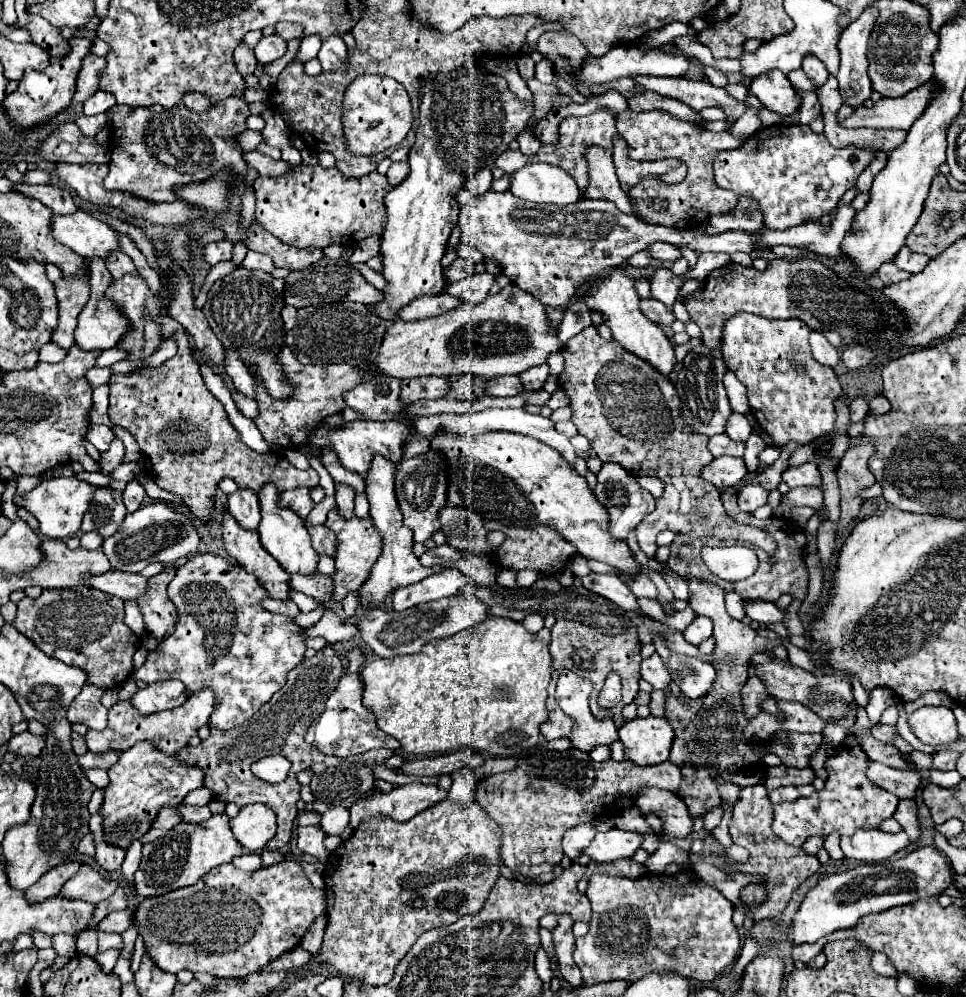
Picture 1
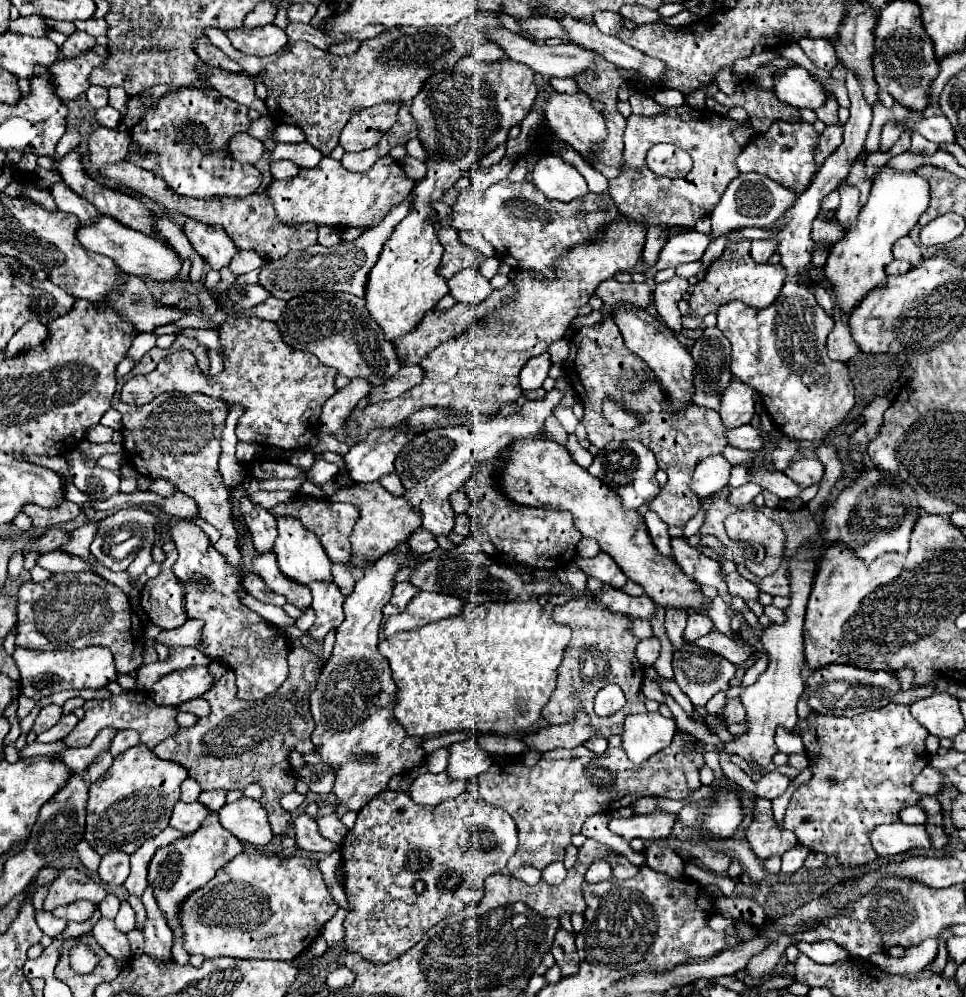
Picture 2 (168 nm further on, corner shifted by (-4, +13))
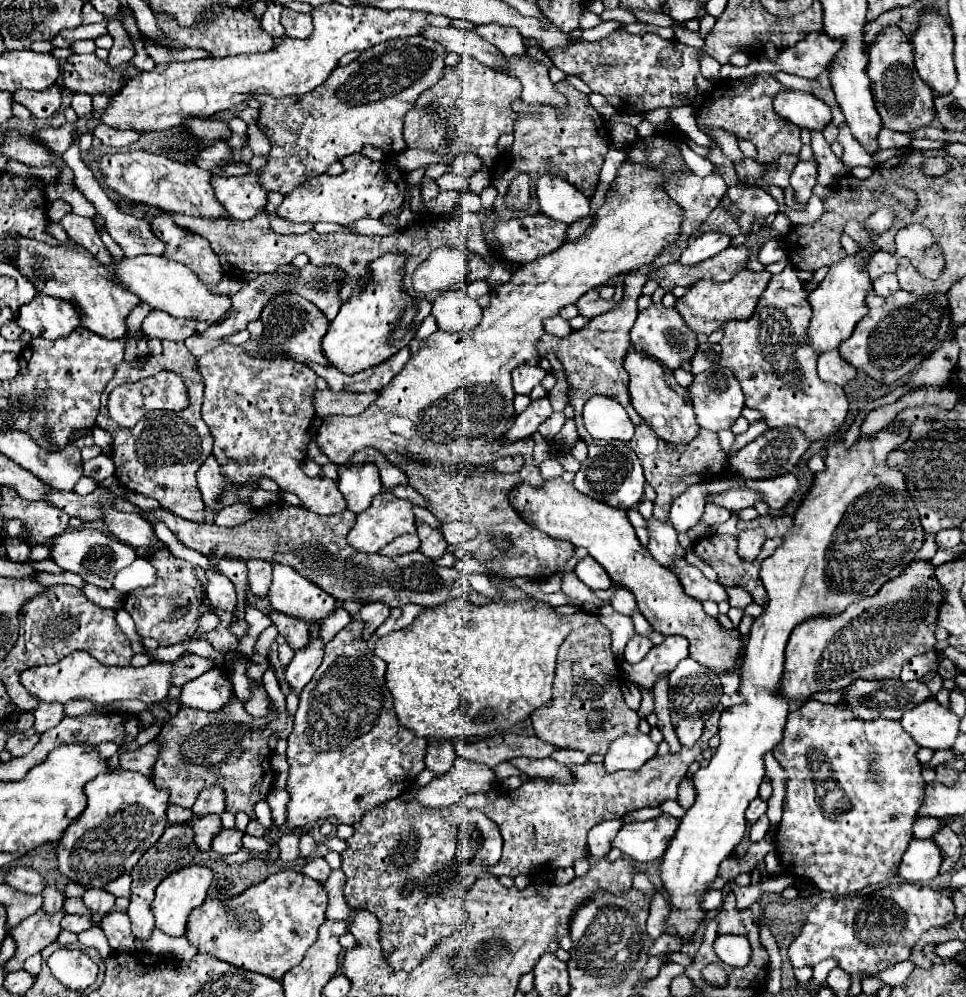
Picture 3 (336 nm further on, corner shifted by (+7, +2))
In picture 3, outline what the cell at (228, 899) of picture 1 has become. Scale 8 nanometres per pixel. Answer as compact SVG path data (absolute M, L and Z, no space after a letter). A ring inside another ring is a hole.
M279 871L243 893L217 901L207 899L187 919L187 939L201 955L211 955L235 967L281 979L301 963L305 951L315 943L317 929L325 921L327 891L301 871Z

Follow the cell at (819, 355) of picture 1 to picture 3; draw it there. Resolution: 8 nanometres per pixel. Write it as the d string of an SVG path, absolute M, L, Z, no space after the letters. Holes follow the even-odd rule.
M839 349L825 351L825 353L819 355L817 373L823 381L829 381L829 383L835 383L835 385L841 385L841 387L845 383L849 383L851 379L855 379L855 375L857 375L855 367L845 363L845 359L841 359Z

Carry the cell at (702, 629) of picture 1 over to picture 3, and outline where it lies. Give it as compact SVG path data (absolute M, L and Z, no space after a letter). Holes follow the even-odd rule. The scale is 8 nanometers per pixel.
M671 635L661 645L653 647L641 663L633 667L621 663L621 673L639 687L653 687L657 677L669 675L685 657L689 657L689 641L681 635Z

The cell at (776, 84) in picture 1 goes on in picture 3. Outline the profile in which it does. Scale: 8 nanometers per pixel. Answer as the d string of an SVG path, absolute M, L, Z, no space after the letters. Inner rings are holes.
M781 91L775 101L775 113L783 119L795 123L801 129L823 131L831 121L829 105L805 91Z

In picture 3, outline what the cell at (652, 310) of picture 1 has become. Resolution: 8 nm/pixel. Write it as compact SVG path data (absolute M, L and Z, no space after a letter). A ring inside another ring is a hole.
M593 289L593 291L587 291L579 301L577 301L577 307L579 307L579 315L587 317L587 319L593 319L601 313L607 313L611 309L617 307L617 301L613 299L601 299L599 291Z

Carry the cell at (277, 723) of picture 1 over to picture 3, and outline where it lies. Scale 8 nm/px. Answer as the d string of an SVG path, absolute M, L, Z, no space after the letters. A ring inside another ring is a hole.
M268 667L264 673L263 684L268 695L271 695L275 713L267 713L265 717L251 717L245 709L241 709L241 701L235 695L219 711L181 707L177 717L167 721L155 739L159 743L159 757L153 765L155 785L169 789L169 801L187 809L193 807L197 795L205 787L223 787L227 809L231 813L245 811L251 817L245 833L255 837L263 837L267 829L257 821L253 807L257 801L267 799L275 779L275 771L271 767L273 751L269 747L269 737L275 735L277 739L289 739L293 733L293 715L285 707L285 693L275 677L273 667ZM203 763L213 763L213 767Z

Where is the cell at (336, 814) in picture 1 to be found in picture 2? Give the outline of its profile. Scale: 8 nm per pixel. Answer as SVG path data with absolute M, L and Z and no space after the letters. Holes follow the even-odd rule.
M330 814L330 816L322 816L318 820L318 832L326 838L326 840L332 840L336 844L340 844L348 832L348 828L342 824L340 816L338 814Z

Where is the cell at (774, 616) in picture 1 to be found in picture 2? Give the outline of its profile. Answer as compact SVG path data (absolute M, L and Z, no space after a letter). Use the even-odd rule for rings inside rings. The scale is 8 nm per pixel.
M738 572L724 574L724 582L726 582L730 594L736 594L744 600L756 600L758 598L758 588L752 582L748 582L744 576L740 576Z

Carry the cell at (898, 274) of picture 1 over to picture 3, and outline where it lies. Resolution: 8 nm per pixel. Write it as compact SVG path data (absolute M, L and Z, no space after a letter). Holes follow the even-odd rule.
M887 273L887 275L881 275L875 283L873 283L873 291L877 295L889 295L891 291L897 291L899 289L899 281L897 281L897 275L895 273Z

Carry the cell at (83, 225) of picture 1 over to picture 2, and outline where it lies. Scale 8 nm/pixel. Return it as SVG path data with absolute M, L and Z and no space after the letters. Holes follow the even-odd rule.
M102 216L92 226L80 226L78 228L78 240L84 248L112 258L122 272L144 278L144 280L148 278L148 280L154 280L160 284L174 282L182 270L182 258L170 246L166 246L160 238L152 238L152 236L146 236L142 232L136 232L136 230L132 230L132 228L112 220L108 216Z

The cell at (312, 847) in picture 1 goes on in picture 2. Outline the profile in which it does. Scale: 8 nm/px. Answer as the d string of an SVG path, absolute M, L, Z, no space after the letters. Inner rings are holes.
M300 814L294 820L294 832L296 832L296 846L294 850L306 850L306 852L334 852L336 844L322 838L318 832L316 820L312 820L308 814Z

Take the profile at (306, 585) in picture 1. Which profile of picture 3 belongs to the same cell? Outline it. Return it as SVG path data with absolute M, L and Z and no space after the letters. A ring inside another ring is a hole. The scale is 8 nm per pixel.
M321 623L309 625L311 639L309 639L307 647L303 647L301 651L295 651L295 657L291 659L291 663L287 667L287 681L289 681L291 689L297 693L301 693L301 689L309 683L309 679L313 677L313 673L321 665L325 645L319 637L319 631L321 631Z

